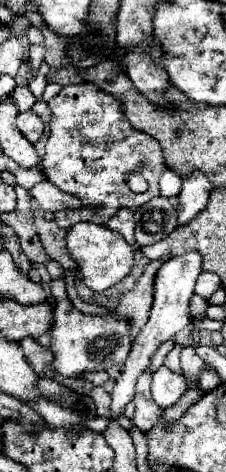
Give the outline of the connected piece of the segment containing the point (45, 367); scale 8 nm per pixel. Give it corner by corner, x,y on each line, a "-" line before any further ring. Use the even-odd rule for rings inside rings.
24,338
24,340
20,340
20,346
22,346
22,350
24,350
24,356
26,356
28,364
32,366
32,370
34,370
38,376
46,374
46,376
52,376
52,378
54,378
54,374
52,374
52,370
50,370
50,364
52,364
52,352
50,352
50,350
42,348
34,338

